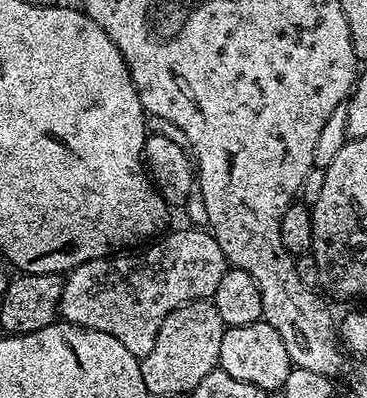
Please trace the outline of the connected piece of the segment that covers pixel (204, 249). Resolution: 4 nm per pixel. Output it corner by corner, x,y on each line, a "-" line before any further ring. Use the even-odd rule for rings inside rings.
201,226
186,227
178,232
166,231
160,238
154,239
140,250
95,258
91,262
83,262
83,266
74,268
64,277
60,319
66,324
111,334
111,338
123,342
123,346
127,346
127,350
131,350
131,354
138,358
151,354
151,349
155,347
155,334
159,334
163,318
167,318
167,314
171,314
176,308
190,304
192,300
212,298
215,290
219,290
219,281
223,279
223,274
231,266
223,250
219,250
219,242
215,242
212,232

